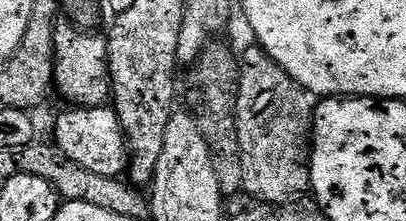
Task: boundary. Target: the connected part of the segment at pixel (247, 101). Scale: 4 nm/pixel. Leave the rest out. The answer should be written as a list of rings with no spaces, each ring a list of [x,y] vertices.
[[[253,48],[240,57],[242,80],[238,90],[238,129],[243,165],[241,188],[258,197],[254,199],[259,202],[285,205],[311,192],[310,154],[316,98],[304,86],[296,83],[296,79],[288,76],[261,48]]]

